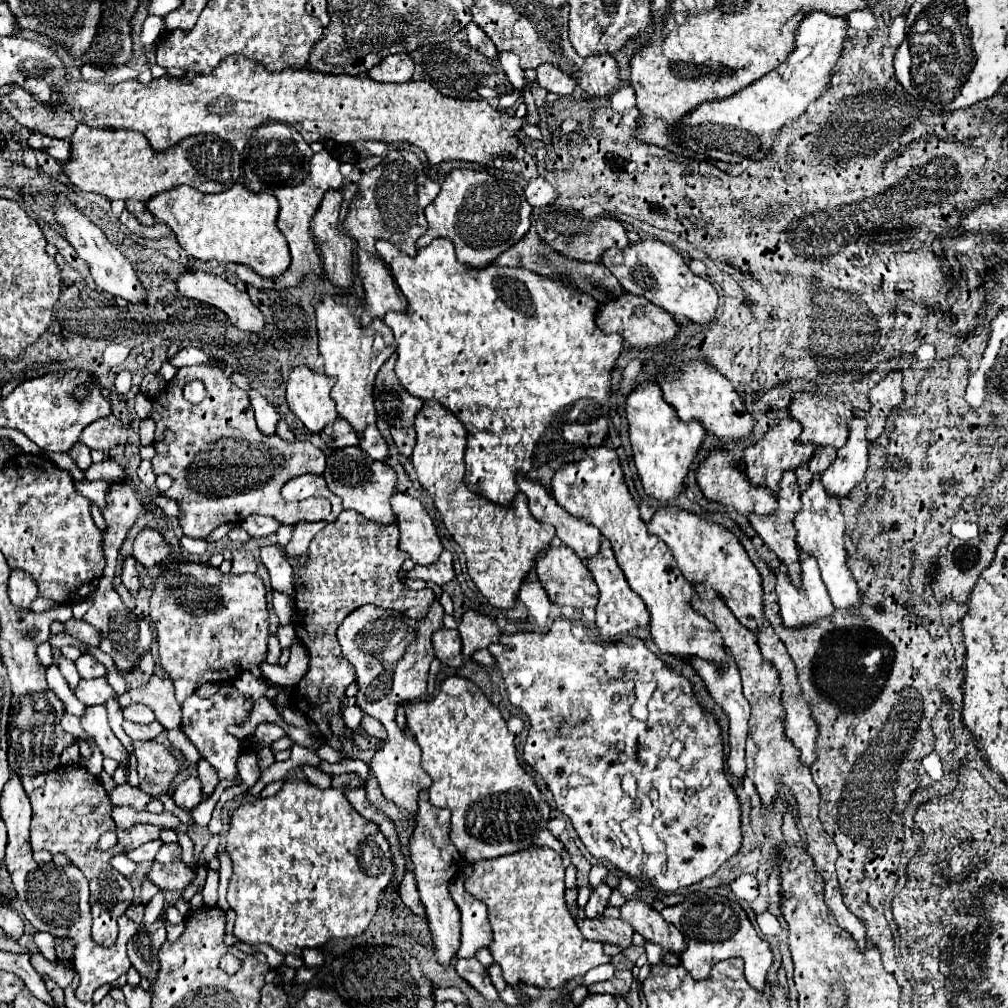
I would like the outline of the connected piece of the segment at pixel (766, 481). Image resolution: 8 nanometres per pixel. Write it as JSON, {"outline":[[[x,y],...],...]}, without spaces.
{"outline":[[[788,416],[788,418],[778,420],[756,444],[748,446],[744,450],[744,464],[746,464],[748,480],[752,484],[762,484],[776,494],[782,472],[784,470],[794,470],[794,466],[798,466],[798,462],[806,462],[806,460],[812,458],[814,446],[812,444],[800,444],[800,440],[798,440],[800,432],[802,432],[800,422],[794,420],[792,416]]]}

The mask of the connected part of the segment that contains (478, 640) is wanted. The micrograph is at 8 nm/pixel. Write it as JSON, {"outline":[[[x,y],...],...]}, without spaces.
{"outline":[[[476,610],[464,612],[462,622],[458,626],[458,632],[462,636],[466,658],[470,658],[480,648],[488,648],[490,644],[498,642],[498,638],[500,638],[498,626],[488,616],[484,616]]]}

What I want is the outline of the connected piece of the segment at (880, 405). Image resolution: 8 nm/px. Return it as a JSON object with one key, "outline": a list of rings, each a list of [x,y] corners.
{"outline":[[[892,370],[888,372],[868,394],[870,398],[870,410],[862,412],[854,408],[854,416],[864,418],[868,422],[868,440],[876,440],[884,432],[884,424],[888,420],[888,414],[892,408],[900,406],[904,400],[902,392],[902,372]]]}

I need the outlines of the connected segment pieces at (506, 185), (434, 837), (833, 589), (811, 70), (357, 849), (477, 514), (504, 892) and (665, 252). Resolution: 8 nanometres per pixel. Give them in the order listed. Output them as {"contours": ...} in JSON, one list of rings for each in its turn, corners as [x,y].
{"contours":[[[[468,166],[468,168],[454,168],[444,178],[440,194],[426,206],[424,214],[426,214],[426,220],[430,226],[428,226],[426,234],[416,242],[418,250],[428,246],[432,242],[432,238],[444,236],[454,242],[458,262],[462,262],[466,266],[482,268],[482,266],[492,264],[498,258],[498,254],[502,254],[512,244],[516,244],[518,240],[524,238],[524,234],[530,230],[532,206],[524,198],[524,186],[516,172],[502,170],[502,168],[472,168],[472,166]]],[[[422,790],[418,794],[418,812],[416,812],[416,826],[410,836],[410,860],[412,870],[416,876],[416,888],[420,894],[420,900],[426,908],[426,918],[434,936],[436,946],[436,958],[442,966],[448,966],[458,950],[460,942],[460,918],[458,908],[454,906],[454,900],[448,894],[450,880],[458,874],[462,856],[458,854],[456,846],[450,840],[450,810],[442,810],[430,804],[428,790]]],[[[816,474],[806,490],[800,492],[802,508],[794,516],[794,528],[796,528],[796,542],[800,550],[806,550],[806,554],[814,554],[818,560],[818,568],[822,574],[822,580],[828,588],[828,594],[832,598],[832,604],[836,608],[850,608],[860,604],[860,594],[856,580],[852,572],[846,566],[846,548],[844,548],[844,518],[838,506],[838,500],[832,498],[824,484],[820,482],[820,476]]],[[[824,12],[806,14],[796,28],[794,50],[776,70],[728,98],[718,102],[702,102],[696,110],[690,110],[682,122],[674,124],[668,136],[674,140],[674,144],[696,154],[704,154],[710,160],[762,160],[764,150],[770,150],[772,146],[774,132],[778,132],[786,122],[796,120],[826,88],[830,78],[828,74],[840,58],[846,30],[848,24],[844,18]]],[[[284,780],[280,792],[276,796],[270,798],[260,798],[256,802],[248,802],[248,804],[240,804],[234,814],[232,814],[232,822],[230,822],[230,830],[228,830],[228,840],[226,840],[226,852],[230,854],[232,860],[232,878],[228,884],[228,904],[230,908],[236,912],[236,924],[234,924],[234,936],[240,938],[246,944],[270,944],[274,950],[278,950],[280,954],[296,954],[302,956],[304,948],[318,948],[322,944],[328,942],[328,938],[350,938],[350,936],[360,936],[372,916],[378,910],[378,896],[384,892],[384,888],[388,886],[392,872],[394,872],[394,864],[390,858],[390,846],[388,840],[384,838],[384,834],[380,832],[378,824],[366,820],[364,816],[360,816],[350,802],[344,796],[342,788],[318,788],[310,782],[304,780]]],[[[436,400],[424,402],[416,414],[416,446],[412,452],[412,464],[418,472],[420,484],[432,496],[444,526],[466,554],[470,578],[486,600],[496,608],[510,608],[518,596],[520,584],[534,560],[554,538],[554,526],[538,522],[530,510],[526,496],[516,494],[516,502],[510,506],[494,504],[480,494],[474,494],[464,484],[464,448],[466,428],[462,422]]],[[[532,846],[494,860],[476,860],[472,862],[472,876],[466,878],[464,890],[488,908],[488,920],[494,932],[490,954],[510,986],[522,980],[528,986],[556,988],[594,966],[610,962],[602,944],[582,936],[566,908],[564,868],[556,850]]],[[[638,240],[626,248],[606,250],[602,254],[602,264],[630,294],[646,296],[664,310],[678,312],[692,322],[710,322],[710,318],[714,318],[714,310],[718,306],[718,294],[714,286],[708,280],[692,274],[682,256],[660,240]]]]}

